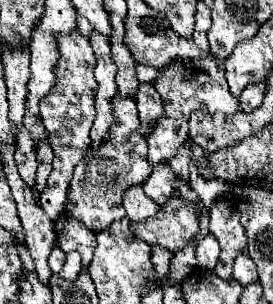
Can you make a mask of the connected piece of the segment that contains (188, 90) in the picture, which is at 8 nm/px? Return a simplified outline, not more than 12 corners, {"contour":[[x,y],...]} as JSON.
{"contour":[[213,54],[171,60],[155,78],[161,126],[149,164],[167,164],[189,136],[193,110],[235,114]]}

